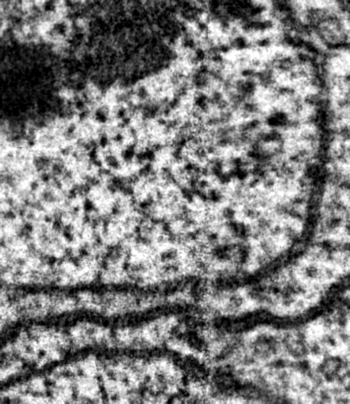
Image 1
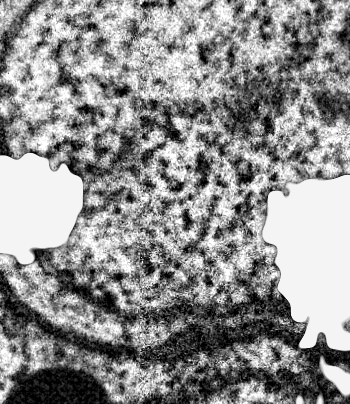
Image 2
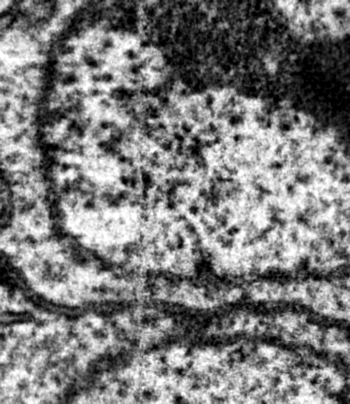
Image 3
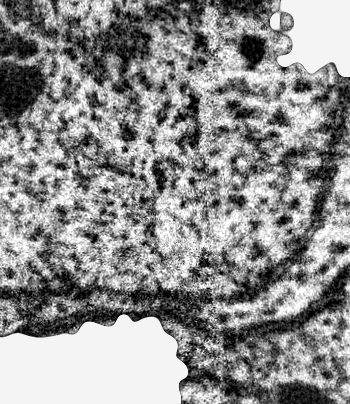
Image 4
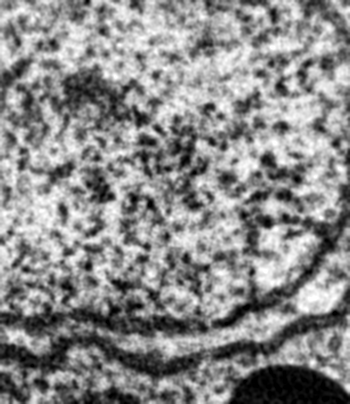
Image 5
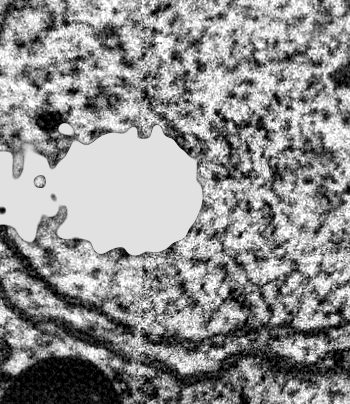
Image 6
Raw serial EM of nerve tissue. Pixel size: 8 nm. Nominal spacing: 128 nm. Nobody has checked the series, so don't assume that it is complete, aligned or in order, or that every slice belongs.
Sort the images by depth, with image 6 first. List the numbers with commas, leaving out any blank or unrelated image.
6, 5, 2, 4, 1, 3

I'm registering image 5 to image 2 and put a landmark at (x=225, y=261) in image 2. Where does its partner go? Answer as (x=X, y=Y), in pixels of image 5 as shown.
(x=128, y=260)

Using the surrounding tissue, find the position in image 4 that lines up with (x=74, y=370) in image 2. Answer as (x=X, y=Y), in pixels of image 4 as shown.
(x=284, y=368)

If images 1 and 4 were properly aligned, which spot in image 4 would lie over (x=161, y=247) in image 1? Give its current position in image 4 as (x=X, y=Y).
(x=169, y=251)

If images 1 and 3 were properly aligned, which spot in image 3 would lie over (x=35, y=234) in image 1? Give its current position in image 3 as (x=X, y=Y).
(x=320, y=234)

